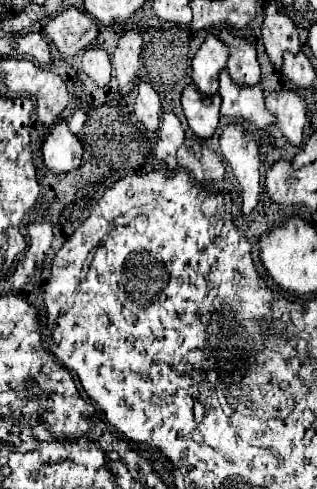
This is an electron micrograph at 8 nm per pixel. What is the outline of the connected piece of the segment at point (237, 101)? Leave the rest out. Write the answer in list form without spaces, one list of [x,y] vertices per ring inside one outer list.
[[[227,68],[219,74],[219,94],[223,96],[223,102],[221,102],[221,116],[237,116],[237,118],[243,118],[243,120],[249,120],[253,122],[257,128],[265,128],[269,124],[275,122],[275,116],[265,108],[265,94],[263,94],[263,88],[259,84],[255,86],[239,86],[231,80]]]

